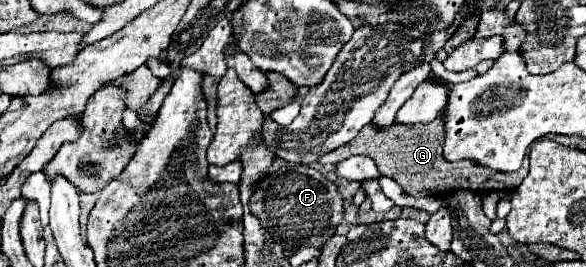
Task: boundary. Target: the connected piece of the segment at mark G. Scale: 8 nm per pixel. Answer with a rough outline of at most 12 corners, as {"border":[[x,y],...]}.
{"border":[[443,120],[367,124],[321,156],[367,154],[405,194],[517,190],[529,172],[443,158]]}

